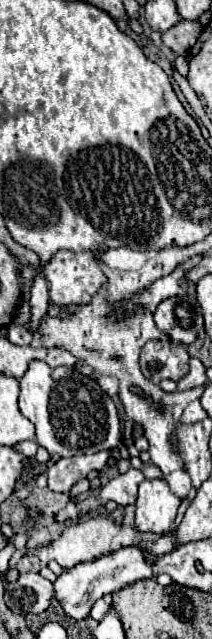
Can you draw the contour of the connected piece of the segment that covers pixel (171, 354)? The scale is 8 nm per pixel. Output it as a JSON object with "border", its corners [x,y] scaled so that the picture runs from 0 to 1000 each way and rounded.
{"border":[[[708,532],[660,551],[660,579],[670,585],[745,601],[764,595],[840,598],[887,585],[896,554],[858,538],[811,538],[774,532]]]}

